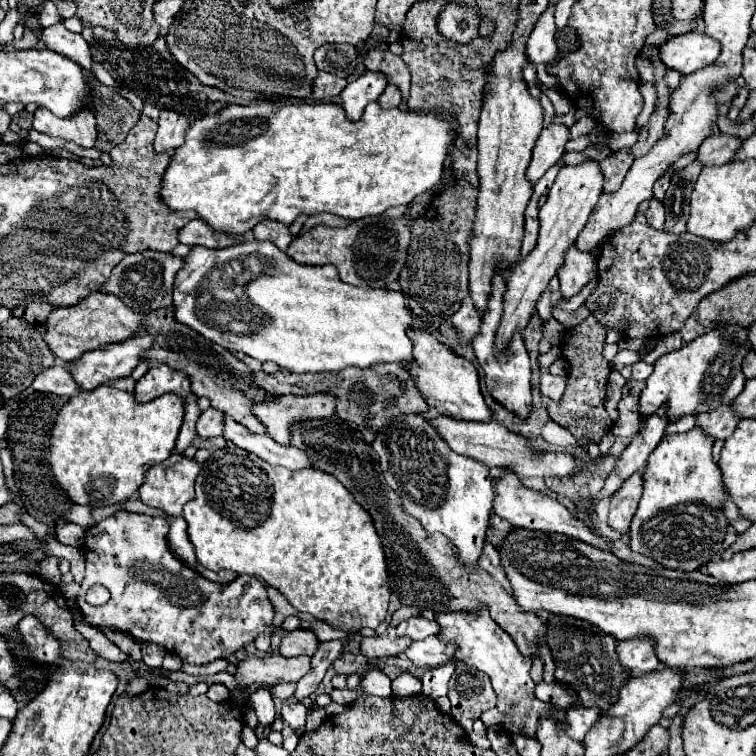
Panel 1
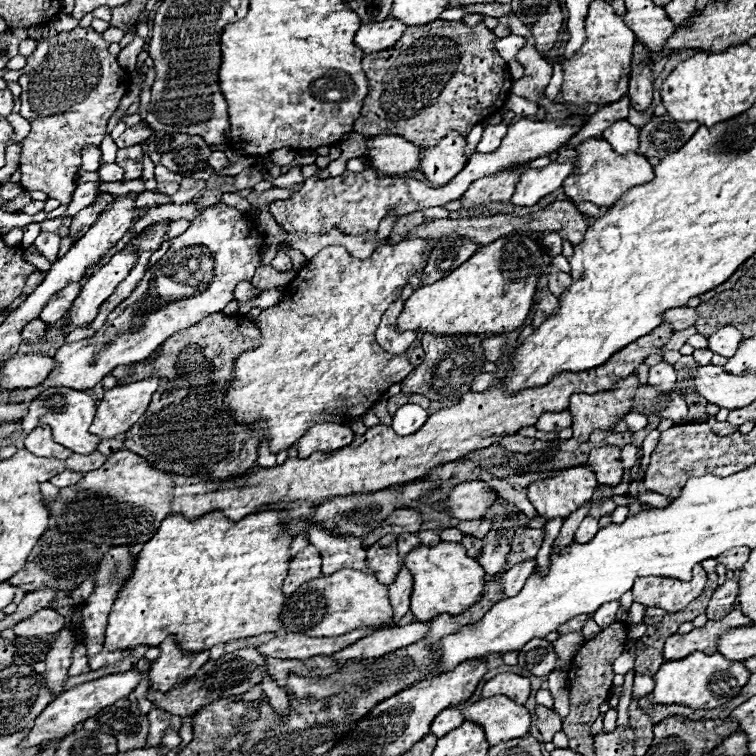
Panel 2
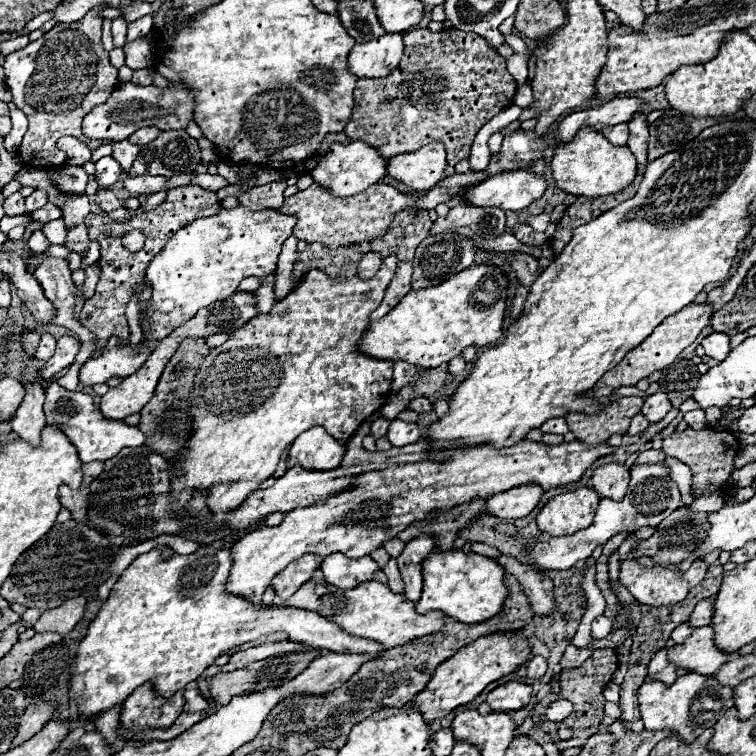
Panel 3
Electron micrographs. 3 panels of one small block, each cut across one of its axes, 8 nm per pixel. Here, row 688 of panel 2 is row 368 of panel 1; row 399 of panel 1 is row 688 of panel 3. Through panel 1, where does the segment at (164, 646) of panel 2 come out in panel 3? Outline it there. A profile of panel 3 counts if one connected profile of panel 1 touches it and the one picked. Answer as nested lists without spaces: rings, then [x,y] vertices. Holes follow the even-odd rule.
[[[144,684],[140,688],[136,688],[124,702],[122,714],[120,714],[120,724],[124,724],[126,728],[146,728],[146,726],[154,726],[154,728],[166,728],[172,726],[172,722],[182,714],[182,706],[184,706],[184,690],[176,692],[170,698],[162,698],[156,690],[154,684]]]

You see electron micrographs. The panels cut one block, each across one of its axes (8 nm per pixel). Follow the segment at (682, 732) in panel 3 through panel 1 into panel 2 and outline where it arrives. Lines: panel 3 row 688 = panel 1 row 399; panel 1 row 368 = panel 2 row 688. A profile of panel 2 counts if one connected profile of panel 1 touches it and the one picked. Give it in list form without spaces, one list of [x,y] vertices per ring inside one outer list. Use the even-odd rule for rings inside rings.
[[[694,652],[686,656],[684,660],[666,662],[660,666],[660,670],[654,674],[654,690],[650,694],[650,702],[654,704],[680,704],[690,708],[702,708],[712,710],[726,702],[730,702],[734,696],[740,694],[742,686],[748,682],[750,672],[744,668],[744,662],[732,662],[726,660],[722,654],[706,656],[704,652]]]

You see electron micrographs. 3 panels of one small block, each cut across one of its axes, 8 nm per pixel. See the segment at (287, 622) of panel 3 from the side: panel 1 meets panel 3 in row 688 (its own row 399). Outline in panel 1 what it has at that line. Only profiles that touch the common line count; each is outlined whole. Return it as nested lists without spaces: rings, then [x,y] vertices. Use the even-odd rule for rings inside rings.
[[[112,386],[78,392],[58,412],[46,462],[58,486],[74,504],[90,508],[112,506],[132,498],[146,470],[172,454],[182,418],[184,400],[176,394],[164,394],[140,404],[132,392],[122,392]]]

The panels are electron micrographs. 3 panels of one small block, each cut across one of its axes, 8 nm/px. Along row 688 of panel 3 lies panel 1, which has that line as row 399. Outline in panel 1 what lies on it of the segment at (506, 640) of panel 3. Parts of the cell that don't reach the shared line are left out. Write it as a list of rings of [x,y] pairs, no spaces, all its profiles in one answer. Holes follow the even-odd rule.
[[[408,330],[408,338],[412,338],[414,344],[414,352],[412,352],[414,360],[406,364],[406,370],[416,378],[416,388],[424,396],[426,404],[434,408],[438,414],[450,418],[488,422],[492,412],[484,402],[478,384],[478,372],[472,366],[472,362],[456,356],[430,330]]]

